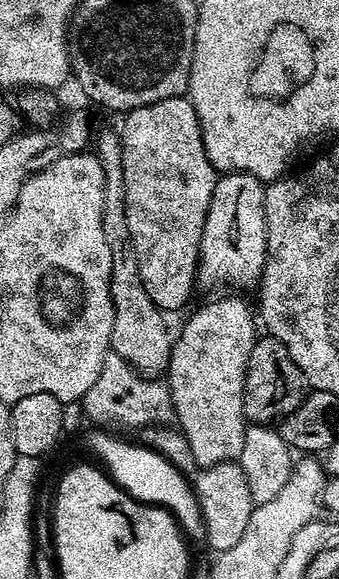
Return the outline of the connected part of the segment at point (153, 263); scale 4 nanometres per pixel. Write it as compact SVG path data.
M174 97L158 100L158 104L146 104L142 108L134 108L127 111L123 115L124 127L119 127L120 143L122 144L122 176L124 177L124 211L126 212L126 220L128 221L128 241L132 248L132 253L136 255L136 263L138 264L138 272L142 276L142 284L146 288L146 292L150 296L150 300L154 300L154 304L162 312L168 310L180 310L188 302L188 297L192 294L192 289L197 289L196 280L196 263L200 260L200 245L202 244L202 228L206 224L206 212L212 203L214 196L214 188L216 187L216 179L218 171L210 164L210 160L206 156L206 148L202 140L202 132L200 131L200 121L194 112L191 101L187 97Z

